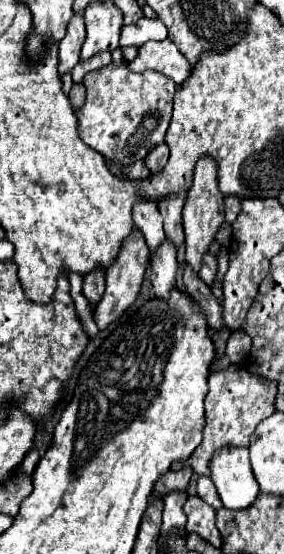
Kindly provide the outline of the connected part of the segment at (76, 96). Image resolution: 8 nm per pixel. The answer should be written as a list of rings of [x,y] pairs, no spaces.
[[[79,83],[79,85],[75,85],[75,87],[71,89],[69,99],[71,99],[71,105],[73,105],[73,107],[81,107],[81,105],[85,103],[85,97],[87,97],[87,91],[85,91],[85,85],[83,85],[83,83]]]

